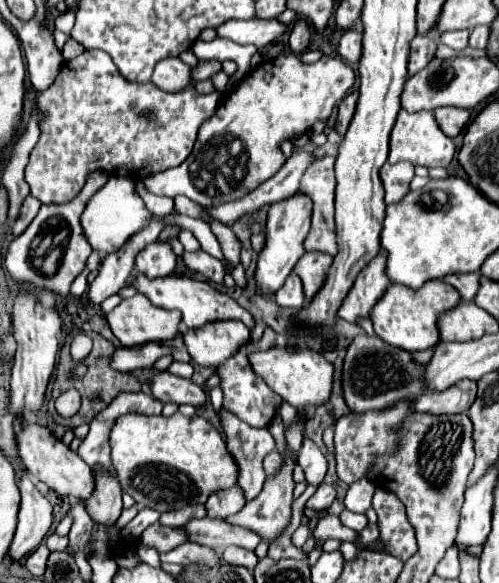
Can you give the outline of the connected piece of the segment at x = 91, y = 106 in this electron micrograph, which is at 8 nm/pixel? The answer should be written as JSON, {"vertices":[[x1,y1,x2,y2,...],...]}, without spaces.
{"vertices":[[84,51,84,53,78,55,76,59,66,61,64,67,60,69,60,75,58,75,56,81,52,83,52,87,48,87,48,89,38,97,38,105,40,105,42,111,46,111,46,119,44,119,42,125,40,125,40,129,42,129,40,141,38,141,36,147,32,149,32,153,30,153,30,163,26,165,26,183,30,185,30,195,36,197,36,199,40,199,42,203,66,203,66,201,70,201,72,197,76,197,76,193,82,189,82,185,84,185,84,181,86,181,86,175,92,173,92,171,96,171,96,169,106,171,106,173,110,173,110,175,126,175,126,177,138,181,138,179,144,179,144,177,148,177,148,175,156,175,158,171,166,171,166,169,170,169,170,167,178,167,178,165,190,155,200,125,202,125,210,115,214,115,214,111,216,111,216,107,218,107,218,103,220,103,220,99,216,97,216,93,202,95,202,93,196,91,194,85,196,85,200,79,210,79,210,77,212,77,214,73,218,73,218,71,222,71,222,63,220,63,220,61,198,61,198,65,192,67,192,83,190,83,188,87,184,87,184,91,166,93,166,91,162,91,160,87,156,87,154,83,138,83,138,85,136,85,136,83,128,83,128,81,120,75,118,67,112,63,112,57,110,57,108,53,104,53,104,51]]}

